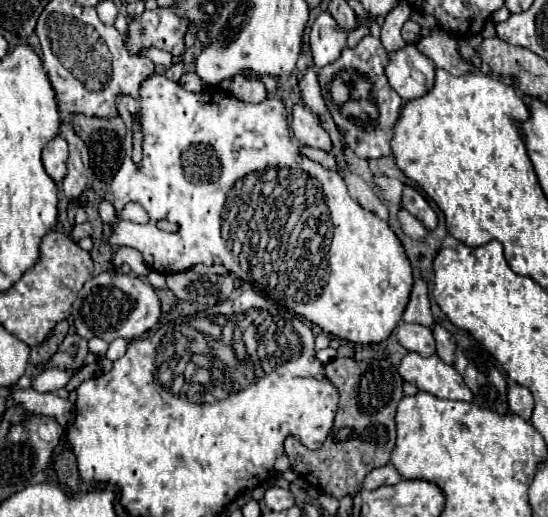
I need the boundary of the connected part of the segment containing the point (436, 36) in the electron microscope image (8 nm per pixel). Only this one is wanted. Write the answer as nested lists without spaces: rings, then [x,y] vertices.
[[[432,29],[428,37],[418,41],[418,49],[430,57],[434,61],[436,67],[450,71],[452,75],[462,75],[468,71],[478,71],[478,73],[490,73],[490,67],[486,63],[481,65],[480,69],[476,69],[474,65],[470,65],[468,61],[460,59],[458,51],[456,51],[456,43],[452,37],[448,37],[446,33],[442,33],[440,29]]]

